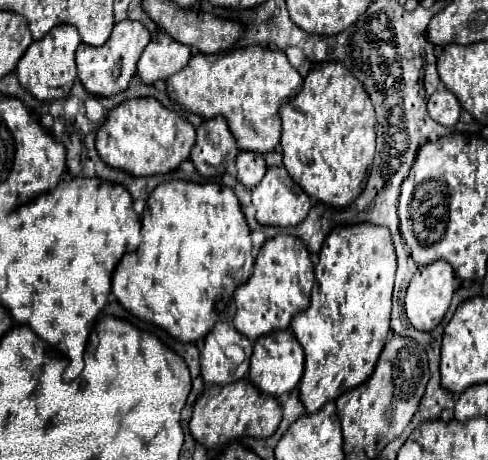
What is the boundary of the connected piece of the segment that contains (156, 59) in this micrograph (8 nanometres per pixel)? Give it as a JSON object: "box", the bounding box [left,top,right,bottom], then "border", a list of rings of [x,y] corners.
{"box":[137,30,191,84],"border":[[[159,30],[141,52],[137,74],[145,84],[167,80],[171,74],[183,70],[191,58],[191,48],[173,40],[167,32]]]}

